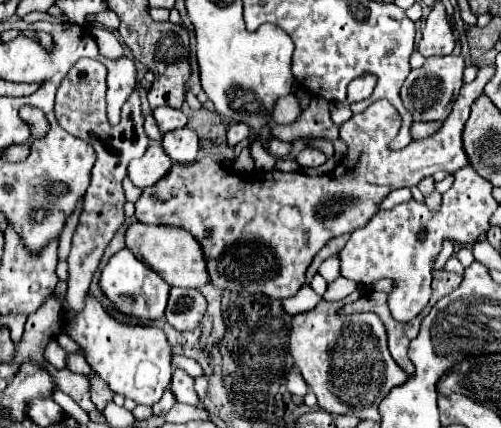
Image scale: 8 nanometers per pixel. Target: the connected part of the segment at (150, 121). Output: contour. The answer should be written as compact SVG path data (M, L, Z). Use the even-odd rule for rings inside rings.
M152 113L146 115L146 121L144 121L144 127L146 127L146 135L152 139L152 141L162 141L162 133L158 131L158 125L156 125L156 119Z

